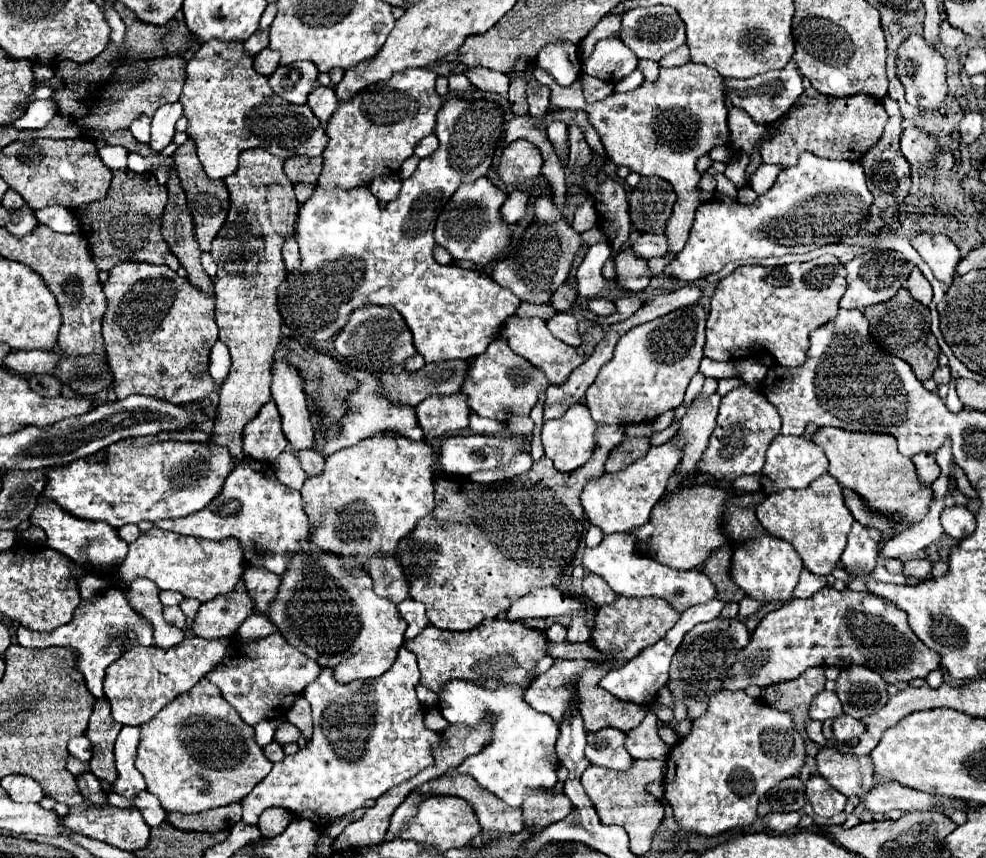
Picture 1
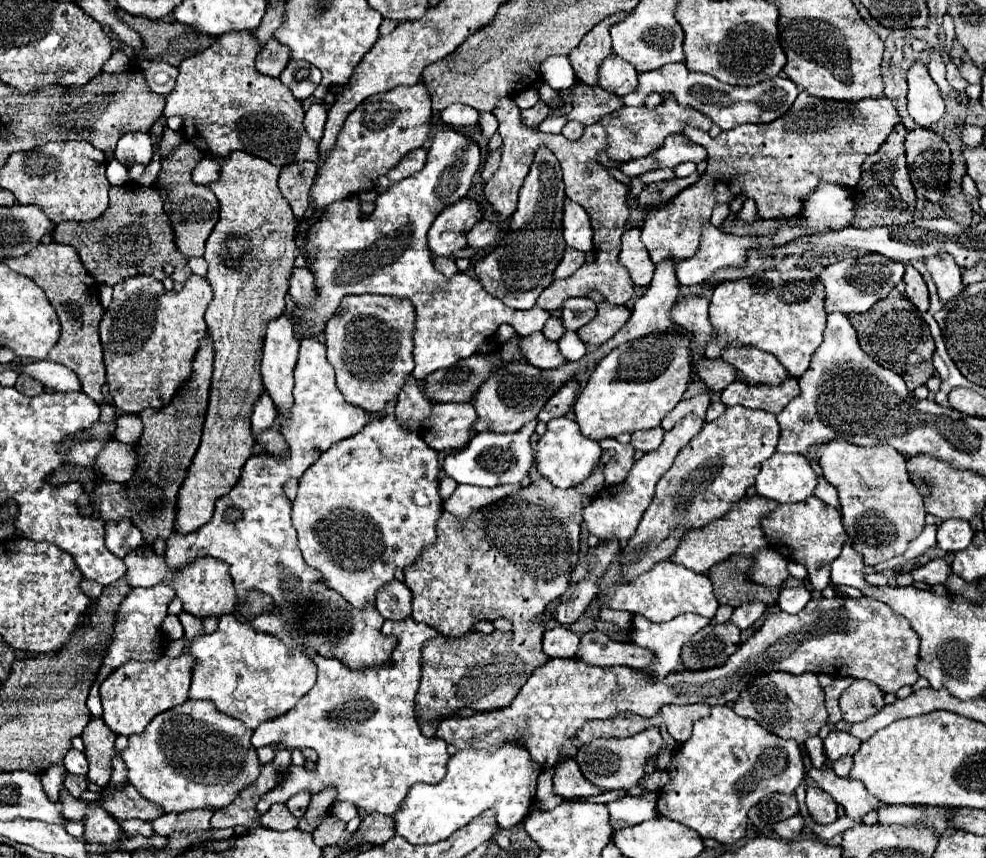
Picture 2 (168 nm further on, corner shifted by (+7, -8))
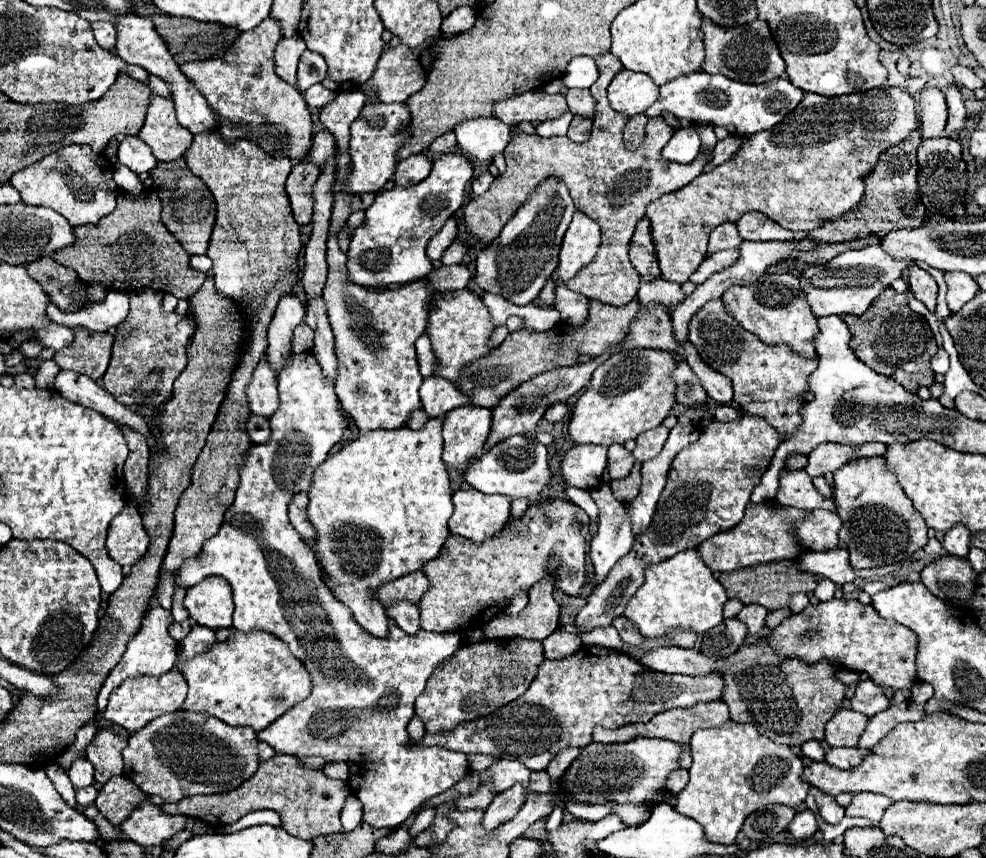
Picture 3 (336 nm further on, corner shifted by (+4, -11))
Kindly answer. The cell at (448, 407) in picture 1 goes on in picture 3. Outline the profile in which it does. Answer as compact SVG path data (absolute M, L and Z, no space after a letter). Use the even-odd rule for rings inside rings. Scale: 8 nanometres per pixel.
M460 406L446 414L444 420L444 452L442 462L452 468L466 468L474 458L482 456L482 448L488 440L492 424L492 410L482 406Z

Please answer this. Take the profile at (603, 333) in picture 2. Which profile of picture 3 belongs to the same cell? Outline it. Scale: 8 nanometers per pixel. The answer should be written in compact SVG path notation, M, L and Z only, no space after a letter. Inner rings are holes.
M590 300L588 318L584 320L582 326L558 322L554 328L550 328L546 332L532 332L526 328L522 328L518 332L510 332L508 338L498 348L494 348L490 356L480 358L466 368L464 378L458 380L458 388L468 398L472 398L472 402L476 406L494 408L500 402L500 398L504 398L508 392L518 388L522 382L526 382L542 372L548 372L556 366L574 366L574 358L578 358L580 354L600 356L608 348L622 344L630 332L630 324L638 312L640 312L640 304L636 300L632 300L628 306L620 306L620 308L602 304L600 300Z

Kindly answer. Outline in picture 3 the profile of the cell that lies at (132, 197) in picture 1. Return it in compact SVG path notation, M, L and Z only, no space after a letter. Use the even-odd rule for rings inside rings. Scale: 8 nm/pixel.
M152 188L140 196L118 194L118 206L112 214L104 216L98 224L74 228L76 242L54 252L52 258L76 270L80 280L102 284L110 290L136 292L140 288L152 288L174 294L176 298L190 298L206 280L206 272L190 268L190 254L162 224L160 208L160 198Z

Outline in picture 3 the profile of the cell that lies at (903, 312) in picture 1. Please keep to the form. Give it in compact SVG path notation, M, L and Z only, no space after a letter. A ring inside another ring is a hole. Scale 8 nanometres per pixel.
M884 288L884 292L872 302L872 308L868 308L864 316L848 314L842 318L852 334L850 348L854 350L856 358L874 372L894 378L908 392L918 392L918 388L934 384L930 358L938 352L938 344L924 316L910 310L906 294L899 294L894 288Z

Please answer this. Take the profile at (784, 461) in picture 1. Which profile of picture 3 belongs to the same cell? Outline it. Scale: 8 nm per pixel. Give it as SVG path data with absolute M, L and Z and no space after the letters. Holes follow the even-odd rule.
M782 470L776 500L784 506L794 506L802 510L834 510L834 500L824 498L820 496L820 492L816 492L812 478L806 474L806 470Z

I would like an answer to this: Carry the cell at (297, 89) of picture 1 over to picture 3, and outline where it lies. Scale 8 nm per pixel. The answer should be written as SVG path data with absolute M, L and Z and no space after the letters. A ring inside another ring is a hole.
M304 50L298 64L298 90L304 92L312 84L322 82L326 76L326 60L312 50Z

